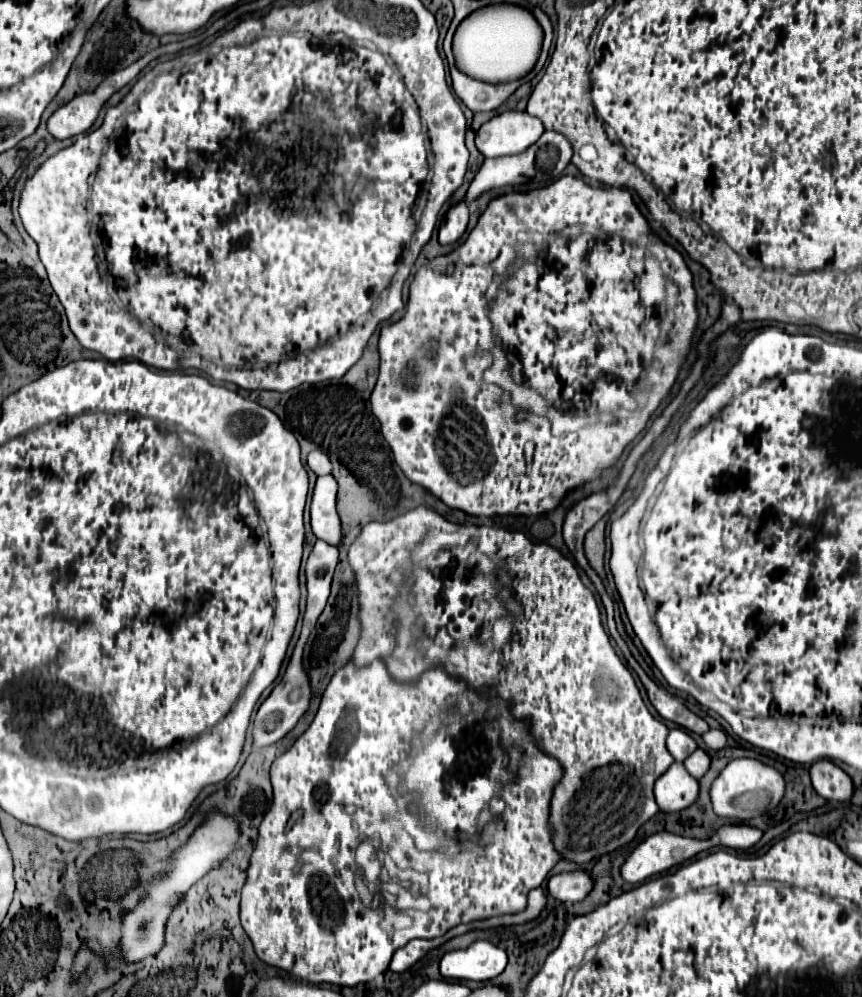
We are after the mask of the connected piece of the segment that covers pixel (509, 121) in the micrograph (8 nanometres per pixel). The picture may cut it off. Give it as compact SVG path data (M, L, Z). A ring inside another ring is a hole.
M504 111L494 115L476 133L476 147L484 157L504 157L526 151L540 139L544 125L526 111Z

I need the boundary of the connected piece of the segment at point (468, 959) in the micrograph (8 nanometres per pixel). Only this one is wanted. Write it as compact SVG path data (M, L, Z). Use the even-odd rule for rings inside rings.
M476 941L468 949L450 951L440 961L444 979L464 981L490 981L506 967L506 953L490 941Z

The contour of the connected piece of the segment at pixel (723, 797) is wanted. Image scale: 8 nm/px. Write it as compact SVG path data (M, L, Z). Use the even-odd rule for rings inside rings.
M756 759L730 761L710 789L710 797L712 797L716 815L728 817L728 819L740 819L740 821L758 817L758 815L766 813L768 809L778 807L784 793L786 793L786 781L784 781L782 773Z

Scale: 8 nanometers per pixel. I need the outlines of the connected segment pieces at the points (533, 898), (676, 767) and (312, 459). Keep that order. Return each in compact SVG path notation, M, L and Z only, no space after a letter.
M542 887L532 889L530 895L528 895L528 907L522 913L504 915L504 917L492 917L492 919L488 919L488 927L484 923L484 929L490 929L490 927L508 927L508 925L522 925L522 923L534 921L542 913L542 909L546 907L546 903L548 903L548 897L546 897L544 889Z
M674 763L654 787L660 811L682 811L698 799L698 781L686 771L684 763Z
M312 451L308 455L308 467L316 473L316 475L328 475L332 471L332 463L328 459L326 453L322 451Z

